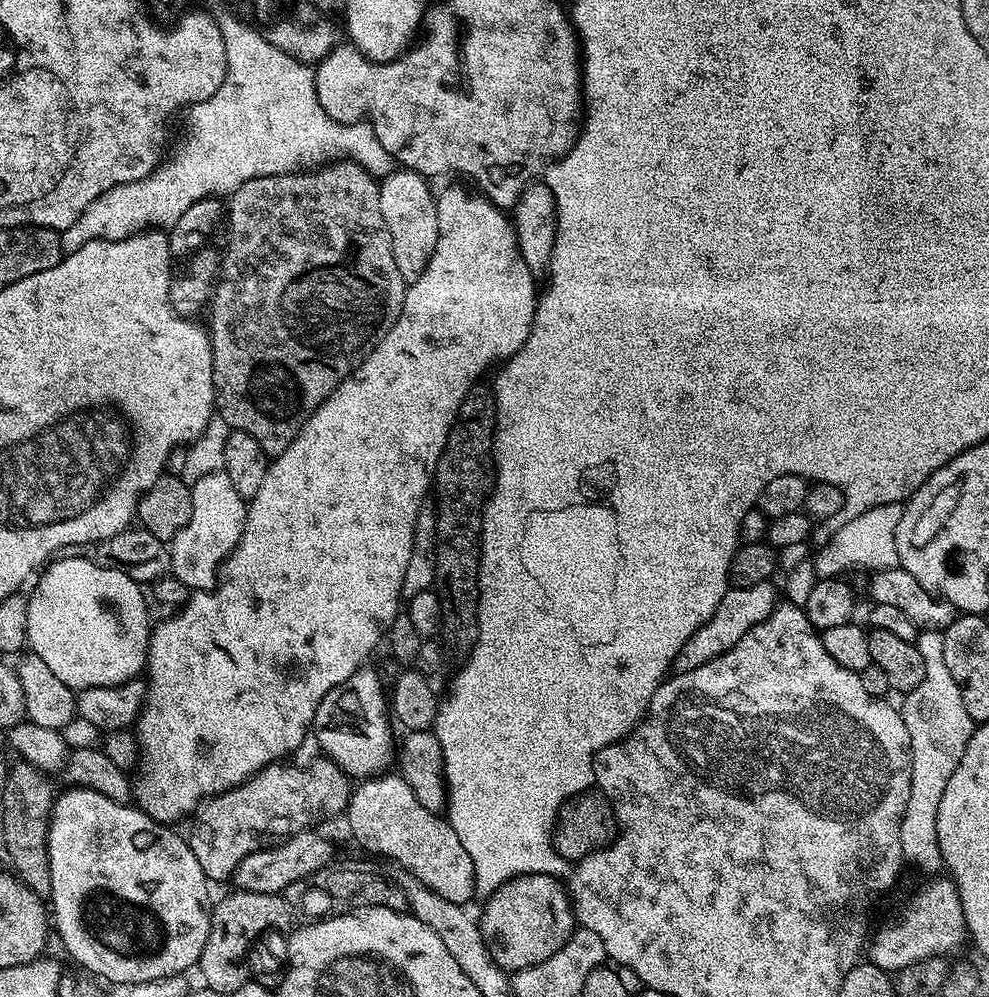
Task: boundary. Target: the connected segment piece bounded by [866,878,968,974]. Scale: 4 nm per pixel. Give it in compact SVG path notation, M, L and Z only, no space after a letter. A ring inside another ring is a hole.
M932 878L925 888L920 888L912 896L912 901L893 918L889 924L875 929L866 948L867 959L874 966L889 974L901 972L914 962L929 960L935 956L947 957L963 940L968 927L962 914L962 898L958 898L956 883L950 878Z

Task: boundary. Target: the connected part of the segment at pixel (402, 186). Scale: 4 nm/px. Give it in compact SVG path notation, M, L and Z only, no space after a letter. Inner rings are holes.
M394 170L379 181L380 209L390 230L394 266L398 266L398 274L402 274L405 282L417 280L423 274L434 254L434 246L438 246L437 197L434 192L432 196L428 184L425 177L411 170Z

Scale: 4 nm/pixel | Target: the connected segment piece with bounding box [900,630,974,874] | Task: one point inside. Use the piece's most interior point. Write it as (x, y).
(939, 728)

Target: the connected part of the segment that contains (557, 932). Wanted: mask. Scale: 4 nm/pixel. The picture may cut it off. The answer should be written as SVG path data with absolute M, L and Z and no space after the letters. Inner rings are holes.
M546 874L515 876L513 880L504 883L493 896L487 897L483 904L484 913L479 913L478 916L482 938L488 943L488 949L496 965L509 974L521 972L523 968L529 968L538 962L546 962L546 958L550 958L550 954L558 954L558 950L562 950L562 946L566 946L566 942L578 927L568 889L555 876Z

